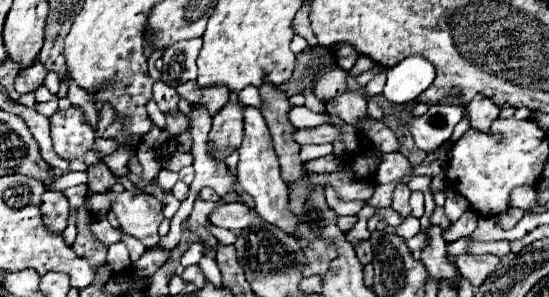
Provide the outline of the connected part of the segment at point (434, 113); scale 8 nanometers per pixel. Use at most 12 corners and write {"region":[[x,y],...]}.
{"region":[[416,101],[402,117],[424,153],[442,147],[464,109],[432,105],[424,117],[412,117]]}

